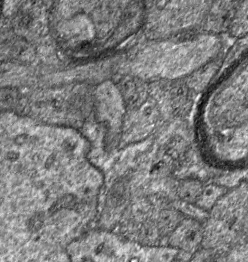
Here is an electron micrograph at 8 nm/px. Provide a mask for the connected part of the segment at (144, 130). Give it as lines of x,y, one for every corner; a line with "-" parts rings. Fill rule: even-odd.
148,99
137,108
128,108
124,117
121,146
142,141
160,124
160,112
154,100

